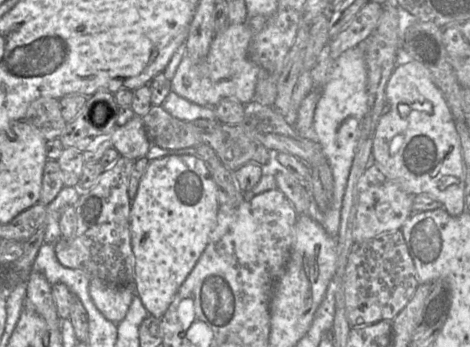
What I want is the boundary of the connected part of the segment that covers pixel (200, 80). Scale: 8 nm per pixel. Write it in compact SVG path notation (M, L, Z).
M248 23L228 24L223 31L215 33L209 52L204 59L193 61L187 54L183 56L174 77L170 80L171 91L200 106L215 107L224 98L232 98L242 104L254 100L257 80L263 70L249 58L251 37L252 30Z

